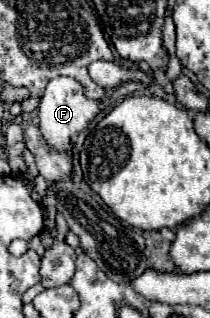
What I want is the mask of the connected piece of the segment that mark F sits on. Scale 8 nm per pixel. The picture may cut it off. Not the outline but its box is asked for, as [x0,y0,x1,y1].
[38,78,100,154]

